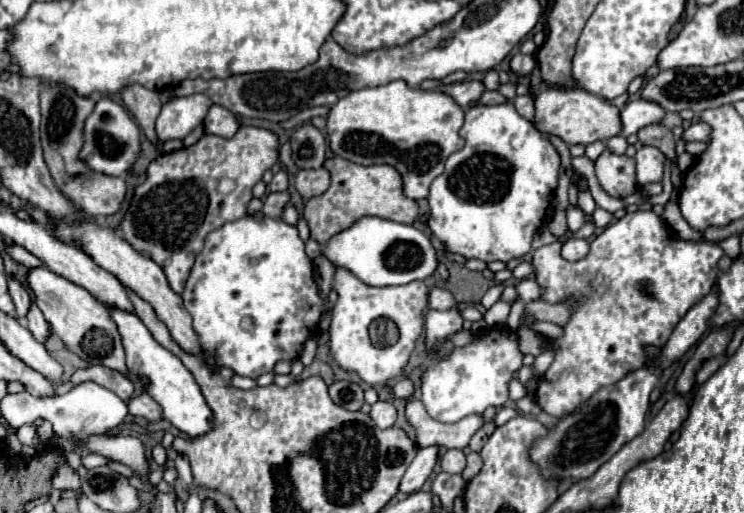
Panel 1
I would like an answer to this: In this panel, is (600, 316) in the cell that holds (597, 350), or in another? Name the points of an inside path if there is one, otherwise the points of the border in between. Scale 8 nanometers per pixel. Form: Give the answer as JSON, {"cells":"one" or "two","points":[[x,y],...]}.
{"cells":"one","points":[[587,325]]}

